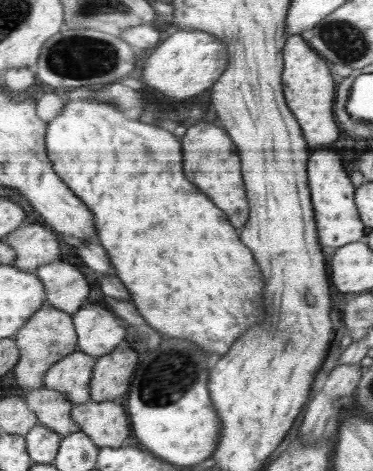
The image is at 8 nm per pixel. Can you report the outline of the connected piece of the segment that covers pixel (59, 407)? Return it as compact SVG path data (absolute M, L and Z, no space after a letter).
M42 386L39 390L31 390L24 398L38 415L39 424L50 427L62 436L80 431L79 423L71 418L74 404L62 392Z

